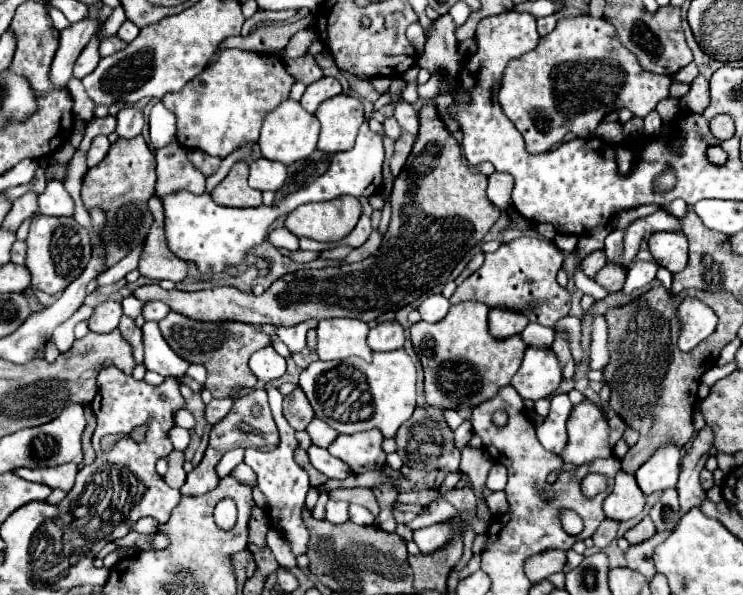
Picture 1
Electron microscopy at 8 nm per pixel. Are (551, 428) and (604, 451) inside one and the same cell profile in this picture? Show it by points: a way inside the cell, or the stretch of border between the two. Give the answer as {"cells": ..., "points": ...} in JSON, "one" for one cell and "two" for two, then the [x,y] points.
{"cells":"two","points":[[559,455],[565,449],[565,446],[568,442],[567,424],[570,420],[574,405]]}

